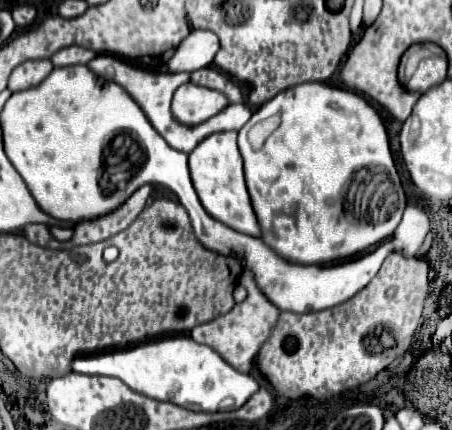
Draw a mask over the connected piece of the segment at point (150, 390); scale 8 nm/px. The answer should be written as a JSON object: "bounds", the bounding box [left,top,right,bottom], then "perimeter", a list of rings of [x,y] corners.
{"bounds":[72,336,260,412],"perimeter":[[[172,336],[138,344],[128,350],[76,358],[72,370],[80,374],[104,374],[120,378],[126,386],[148,398],[172,402],[194,412],[236,410],[260,388],[250,374],[234,370],[220,358],[220,354],[216,354],[208,346],[194,342],[190,336]]]}

